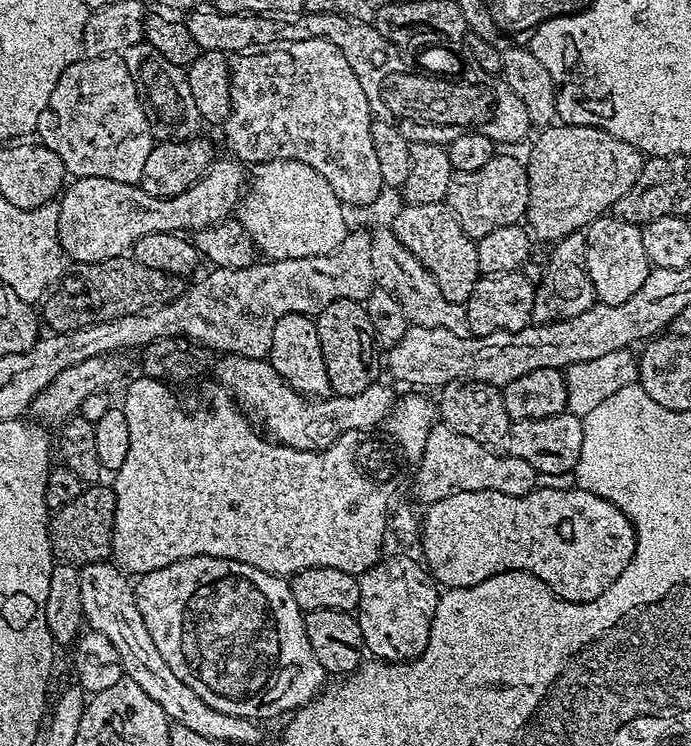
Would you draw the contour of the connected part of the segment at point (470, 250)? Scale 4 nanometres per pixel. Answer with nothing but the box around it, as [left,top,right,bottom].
[390,203,482,305]

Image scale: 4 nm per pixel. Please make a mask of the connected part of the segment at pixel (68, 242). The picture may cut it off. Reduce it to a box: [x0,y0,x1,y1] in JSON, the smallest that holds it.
[58,158,246,265]

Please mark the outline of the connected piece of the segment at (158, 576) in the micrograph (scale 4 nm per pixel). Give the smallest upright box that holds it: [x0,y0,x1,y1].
[135,556,326,722]

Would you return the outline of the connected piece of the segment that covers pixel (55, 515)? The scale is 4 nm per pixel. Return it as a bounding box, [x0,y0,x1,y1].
[48,482,116,566]

